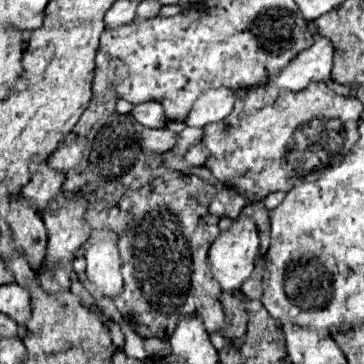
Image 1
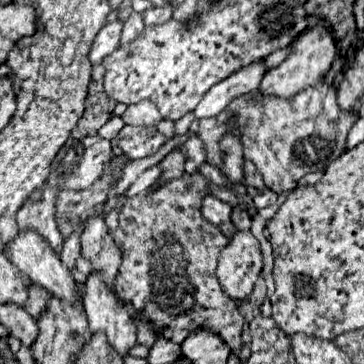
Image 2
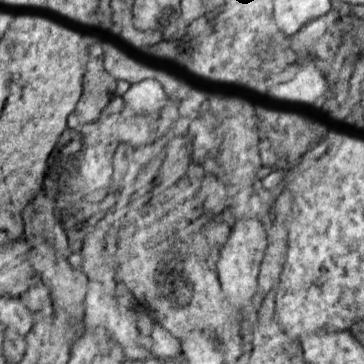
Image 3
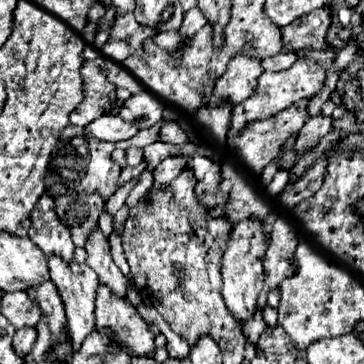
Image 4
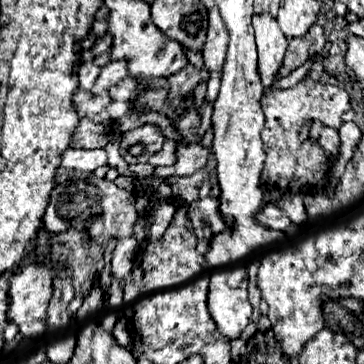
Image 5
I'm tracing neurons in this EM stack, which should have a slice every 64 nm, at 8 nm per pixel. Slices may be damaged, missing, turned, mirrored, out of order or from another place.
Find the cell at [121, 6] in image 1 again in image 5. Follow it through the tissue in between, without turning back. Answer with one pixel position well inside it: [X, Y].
[88, 74]

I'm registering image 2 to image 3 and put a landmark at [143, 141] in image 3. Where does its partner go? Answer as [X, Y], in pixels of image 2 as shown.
[140, 155]

